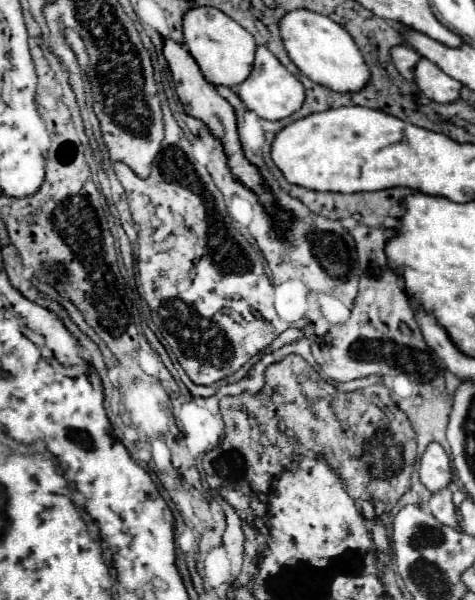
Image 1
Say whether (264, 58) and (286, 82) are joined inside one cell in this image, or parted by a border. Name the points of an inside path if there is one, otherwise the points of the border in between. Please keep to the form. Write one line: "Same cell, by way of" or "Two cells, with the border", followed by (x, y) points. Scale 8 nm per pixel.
Same cell, by way of (270, 66)

